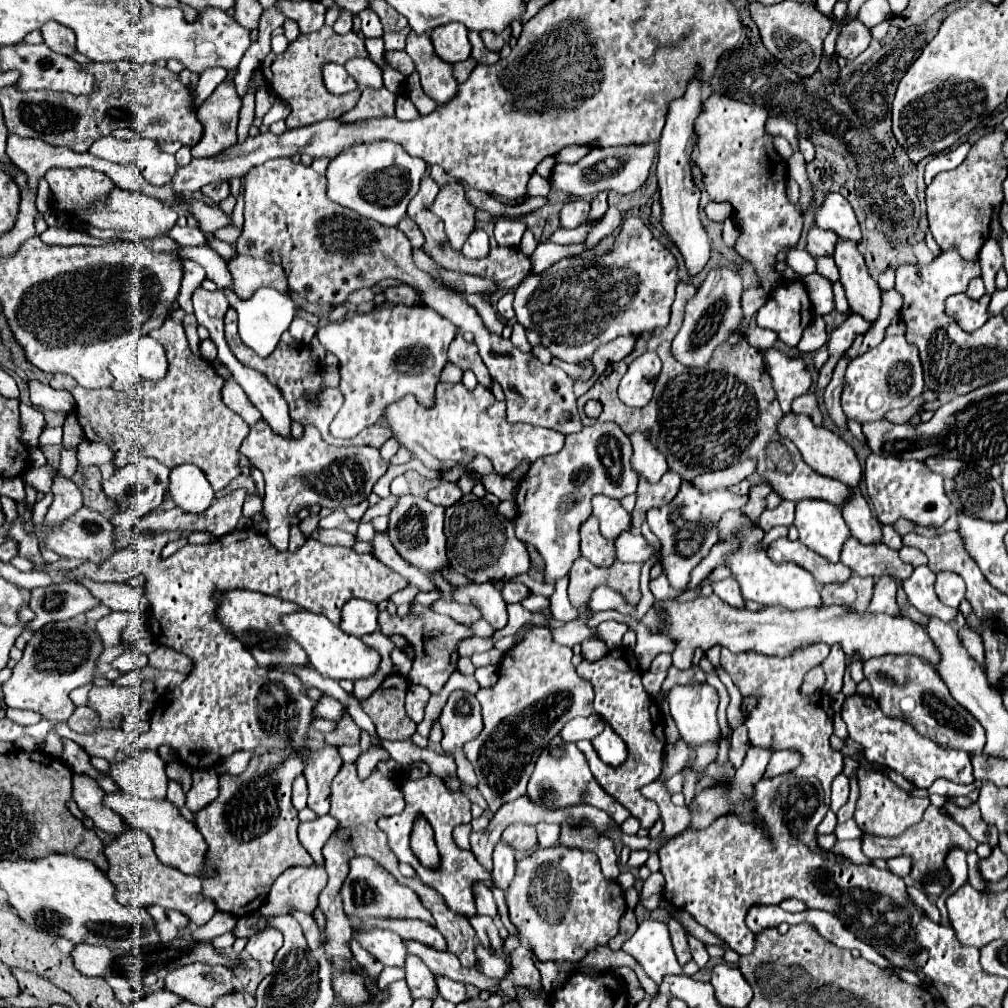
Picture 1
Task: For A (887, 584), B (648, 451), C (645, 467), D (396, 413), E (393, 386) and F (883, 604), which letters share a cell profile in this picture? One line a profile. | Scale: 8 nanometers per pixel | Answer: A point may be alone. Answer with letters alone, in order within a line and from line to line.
A F
B C
D
E

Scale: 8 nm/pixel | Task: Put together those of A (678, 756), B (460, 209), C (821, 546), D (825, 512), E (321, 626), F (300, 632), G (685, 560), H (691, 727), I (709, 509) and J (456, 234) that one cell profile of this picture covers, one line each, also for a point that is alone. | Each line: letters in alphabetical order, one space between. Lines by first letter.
A
B J
C D
E F
G I
H

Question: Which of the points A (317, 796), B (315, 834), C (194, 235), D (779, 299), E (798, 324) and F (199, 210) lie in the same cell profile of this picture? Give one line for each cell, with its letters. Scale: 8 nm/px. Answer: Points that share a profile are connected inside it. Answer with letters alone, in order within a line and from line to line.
A
B
C
D E
F

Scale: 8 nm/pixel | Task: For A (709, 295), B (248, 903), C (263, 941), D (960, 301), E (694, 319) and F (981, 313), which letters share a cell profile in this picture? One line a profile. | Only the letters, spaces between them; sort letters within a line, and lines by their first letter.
A E
B
C
D F

